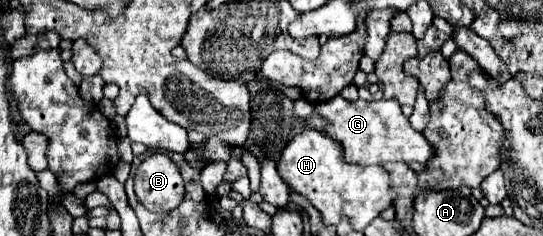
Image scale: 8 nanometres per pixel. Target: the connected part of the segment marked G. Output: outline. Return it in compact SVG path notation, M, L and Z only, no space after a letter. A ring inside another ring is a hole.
M341 95L325 101L323 105L315 107L317 113L321 113L329 125L325 129L327 135L337 139L343 145L345 159L357 165L385 165L391 161L403 161L403 163L427 163L433 159L435 149L425 141L423 133L415 131L407 117L401 113L399 101L393 99L381 99L381 101L347 101Z

